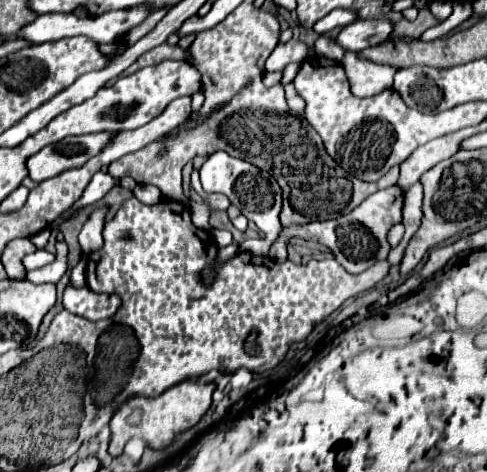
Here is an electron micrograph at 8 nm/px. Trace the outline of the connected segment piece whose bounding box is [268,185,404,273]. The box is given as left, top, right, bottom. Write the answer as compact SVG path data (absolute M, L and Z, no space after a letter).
M388 187L382 191L372 193L368 199L364 199L354 211L350 211L348 215L342 215L338 219L330 219L330 221L314 221L314 223L304 223L300 227L284 227L280 237L272 243L268 257L284 263L287 260L287 243L292 237L300 237L300 239L308 239L308 241L318 241L326 247L332 249L334 257L338 259L338 263L348 271L348 273L362 273L364 269L368 269L374 261L378 259L386 259L390 245L386 241L386 233L392 225L402 221L402 201L404 201L404 193L400 187Z

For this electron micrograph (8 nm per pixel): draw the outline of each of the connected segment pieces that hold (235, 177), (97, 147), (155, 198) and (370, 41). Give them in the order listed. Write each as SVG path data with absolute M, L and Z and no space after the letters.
M218 151L218 153L210 155L206 159L206 163L202 165L200 181L202 181L202 189L206 193L224 193L230 199L230 203L236 205L242 211L242 215L248 221L252 221L266 235L266 241L272 243L278 237L278 233L282 229L282 223L280 223L282 189L272 173L262 171L248 161L234 159L226 151Z
M94 133L86 137L66 137L60 143L46 145L42 151L28 159L28 177L36 183L56 177L62 171L82 167L90 157L98 155L116 133Z
M136 185L134 197L140 199L142 203L160 203L160 199L164 199L162 191L158 187L152 187L152 185Z
M358 19L346 27L336 37L336 43L346 51L362 51L366 47L378 45L392 33L392 23L388 19Z

